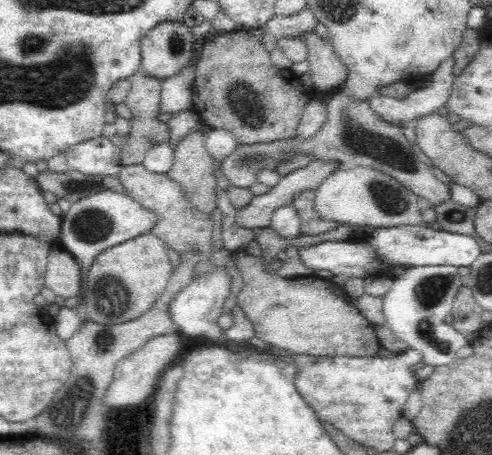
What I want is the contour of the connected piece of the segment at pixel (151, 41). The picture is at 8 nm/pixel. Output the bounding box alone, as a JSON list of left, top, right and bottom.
[141,21,194,79]

